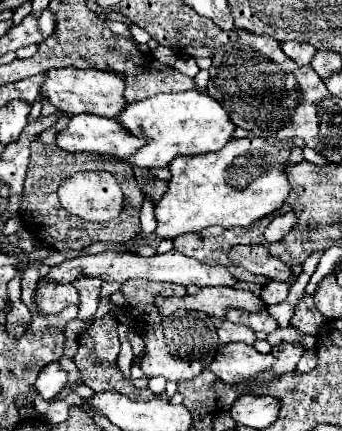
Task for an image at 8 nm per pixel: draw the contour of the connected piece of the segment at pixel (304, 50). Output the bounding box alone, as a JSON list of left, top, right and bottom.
[281,41,315,65]

